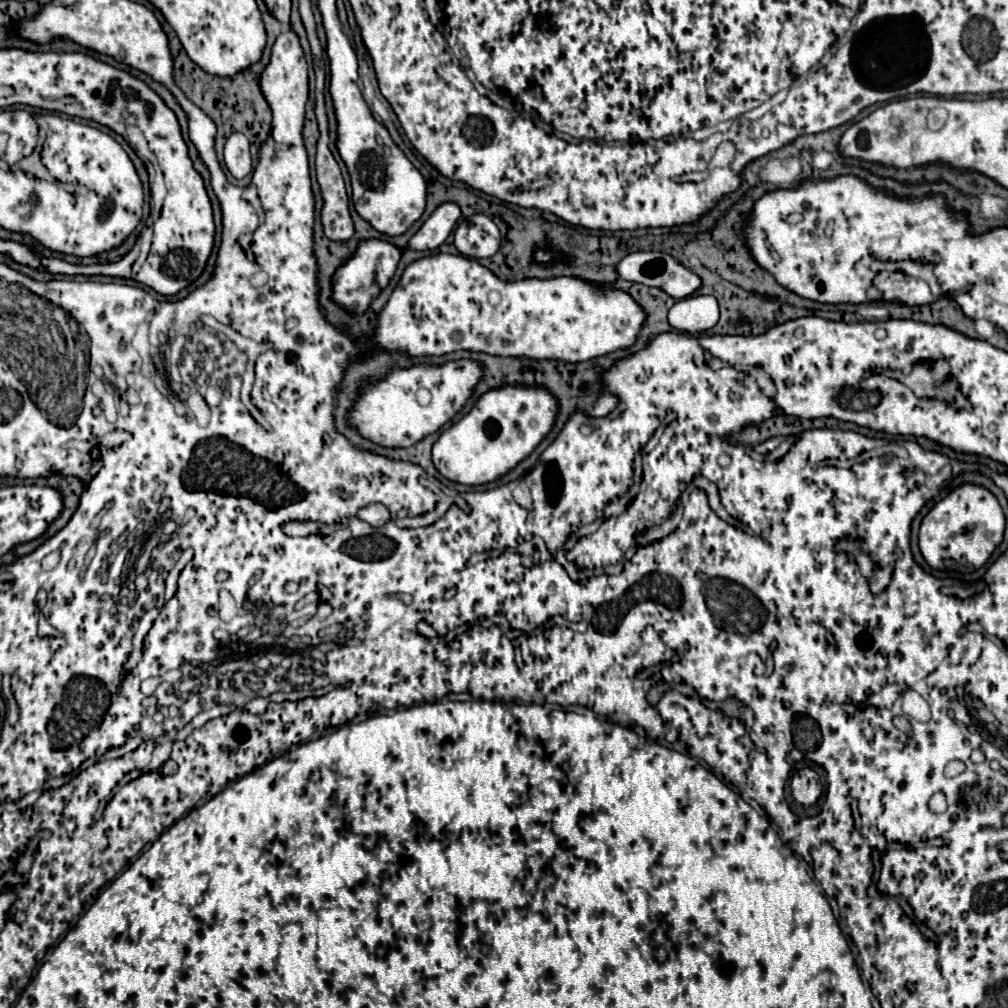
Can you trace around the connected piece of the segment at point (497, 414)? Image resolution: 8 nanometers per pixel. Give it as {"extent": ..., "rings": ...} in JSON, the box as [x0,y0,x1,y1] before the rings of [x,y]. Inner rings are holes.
{"extent":[433,386,557,486],"rings":[[[503,386],[491,390],[479,398],[465,418],[445,430],[433,444],[435,468],[445,478],[467,486],[493,482],[533,452],[551,430],[555,414],[557,400],[545,388]]]}

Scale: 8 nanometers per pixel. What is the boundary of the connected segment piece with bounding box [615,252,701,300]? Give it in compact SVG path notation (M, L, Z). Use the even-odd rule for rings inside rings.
M661 252L627 254L615 270L623 280L663 288L679 300L691 296L701 286L701 280L691 270Z

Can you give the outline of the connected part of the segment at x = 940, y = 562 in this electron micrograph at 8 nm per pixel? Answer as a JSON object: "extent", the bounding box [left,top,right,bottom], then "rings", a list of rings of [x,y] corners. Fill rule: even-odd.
{"extent":[919,484,1005,570],"rings":[[[961,484],[925,514],[919,530],[919,548],[931,568],[961,570],[981,568],[1001,544],[1005,514],[997,498],[979,484]]]}

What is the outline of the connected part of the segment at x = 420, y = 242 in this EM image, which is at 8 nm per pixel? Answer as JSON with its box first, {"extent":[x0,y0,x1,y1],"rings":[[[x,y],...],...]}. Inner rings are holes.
{"extent":[407,202,461,250],"rings":[[[443,202],[423,222],[417,234],[407,242],[409,250],[433,250],[441,246],[461,216],[461,208],[455,202]]]}

